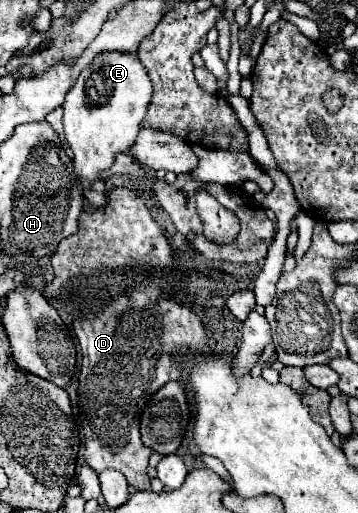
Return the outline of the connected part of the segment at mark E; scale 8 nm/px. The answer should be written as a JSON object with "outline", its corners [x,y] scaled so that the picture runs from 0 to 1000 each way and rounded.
{"outline":[[[279,103],[279,111],[257,115],[257,127],[240,127],[229,135],[218,158],[201,166],[173,205],[179,255],[207,294],[207,333],[223,345],[229,361],[251,361],[263,349],[279,349],[279,337],[313,326],[324,298],[358,294],[358,287],[374,279],[391,255],[391,240],[408,224],[419,193],[425,193],[425,158],[413,150],[413,138],[380,111],[380,103]]]}

